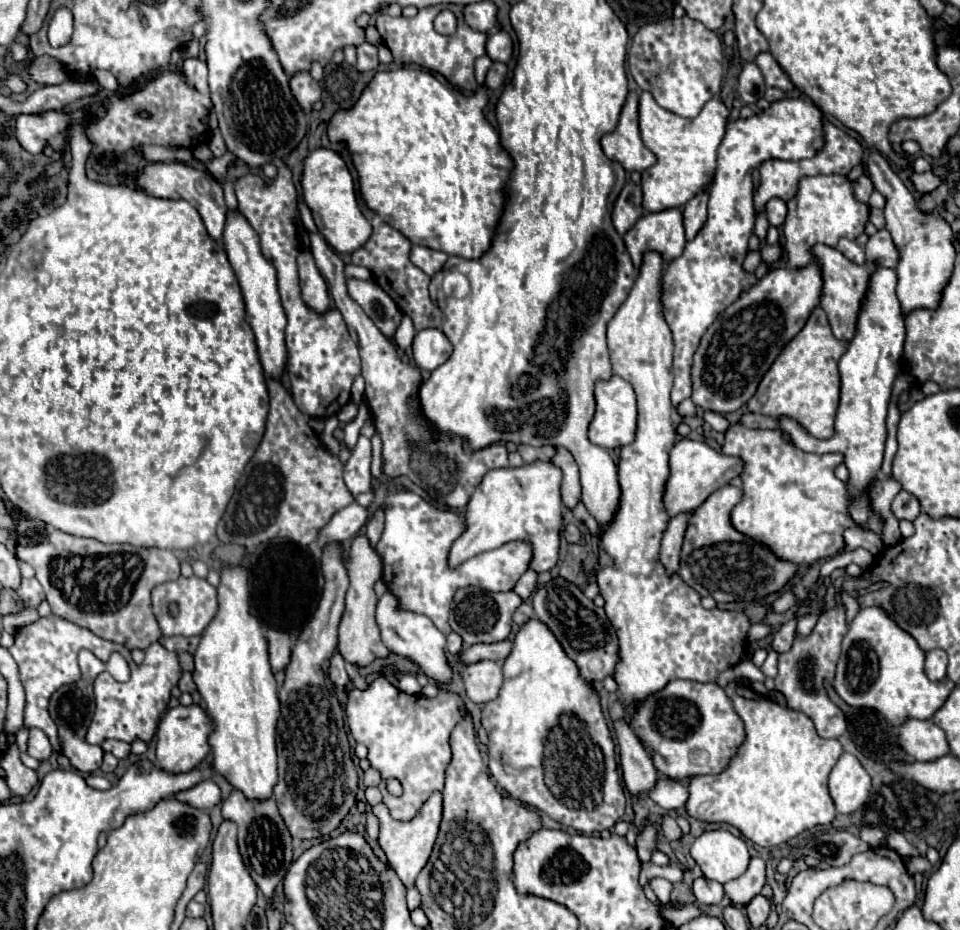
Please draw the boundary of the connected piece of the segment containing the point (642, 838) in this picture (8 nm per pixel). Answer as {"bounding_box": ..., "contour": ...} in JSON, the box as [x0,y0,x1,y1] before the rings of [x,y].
{"bounding_box":[636,826,656,862],"contour":[[[648,826],[644,832],[640,832],[640,836],[636,838],[636,850],[638,850],[638,858],[640,862],[648,862],[650,860],[650,852],[656,848],[656,830],[652,826]]]}

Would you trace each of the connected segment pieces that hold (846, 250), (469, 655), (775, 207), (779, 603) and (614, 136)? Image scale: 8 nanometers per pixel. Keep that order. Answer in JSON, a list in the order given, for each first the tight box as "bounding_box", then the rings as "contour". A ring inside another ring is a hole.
[{"bounding_box":[836,238,866,264],"contour":[[[842,238],[840,242],[838,242],[838,246],[836,246],[836,250],[838,252],[842,252],[850,262],[854,262],[854,264],[864,264],[866,262],[866,256],[864,256],[864,250],[856,244],[856,242],[852,242],[852,240],[846,240],[846,238]]]},{"bounding_box":[456,640,512,666],"contour":[[[502,640],[502,642],[496,642],[496,644],[474,644],[466,650],[462,650],[456,656],[456,660],[462,662],[464,666],[480,662],[480,660],[504,660],[508,656],[510,648],[512,648],[510,640]]]},{"bounding_box":[766,198,786,228],"contour":[[[772,198],[766,204],[766,218],[768,218],[770,226],[780,228],[784,224],[784,218],[786,218],[786,204],[782,200],[778,200],[778,198]]]},{"bounding_box":[772,590,798,612],"contour":[[[784,590],[784,592],[774,600],[772,608],[774,608],[774,612],[786,612],[786,610],[788,610],[788,608],[792,608],[794,604],[798,604],[796,594],[794,594],[792,590]]]},{"bounding_box":[602,92,656,170],"contour":[[[630,92],[620,112],[620,120],[612,132],[602,136],[604,154],[622,164],[624,170],[646,170],[656,162],[656,156],[644,146],[638,130],[638,94]]]}]

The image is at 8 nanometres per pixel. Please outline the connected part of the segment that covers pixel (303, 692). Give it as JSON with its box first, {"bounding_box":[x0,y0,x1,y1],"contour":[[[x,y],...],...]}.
{"bounding_box":[274,544,358,840],"contour":[[[330,544],[324,548],[324,592],[318,604],[318,610],[314,612],[310,624],[302,630],[300,638],[296,640],[296,646],[292,650],[292,660],[286,666],[286,680],[280,688],[280,706],[282,714],[276,728],[276,748],[278,748],[278,784],[274,786],[274,798],[280,808],[280,814],[290,828],[290,834],[302,840],[310,840],[316,836],[330,834],[336,830],[342,822],[342,818],[348,814],[348,810],[356,804],[356,790],[358,790],[358,776],[356,766],[350,756],[348,736],[344,732],[344,710],[336,698],[336,692],[324,674],[322,666],[328,666],[328,660],[338,644],[338,622],[344,612],[344,594],[348,588],[348,576],[346,568],[342,564],[342,554],[338,544]]]}

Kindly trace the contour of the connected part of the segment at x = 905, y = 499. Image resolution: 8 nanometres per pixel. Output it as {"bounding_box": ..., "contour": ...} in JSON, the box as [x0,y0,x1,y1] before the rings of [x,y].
{"bounding_box":[892,490,920,520],"contour":[[[900,490],[898,496],[892,502],[892,514],[896,516],[896,520],[916,520],[920,514],[920,502],[908,494],[906,490]]]}

